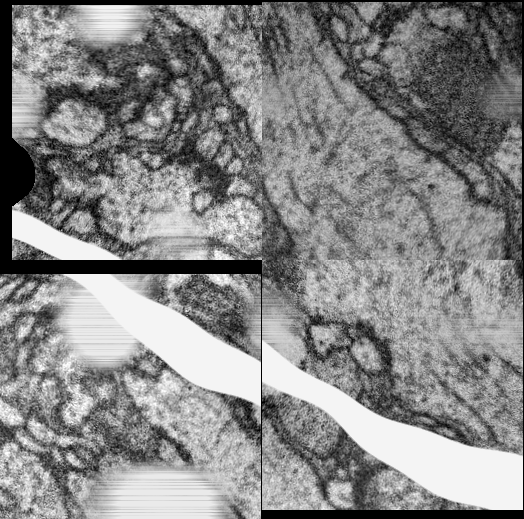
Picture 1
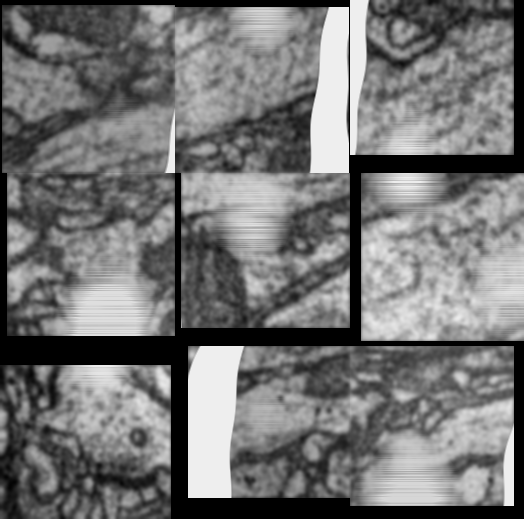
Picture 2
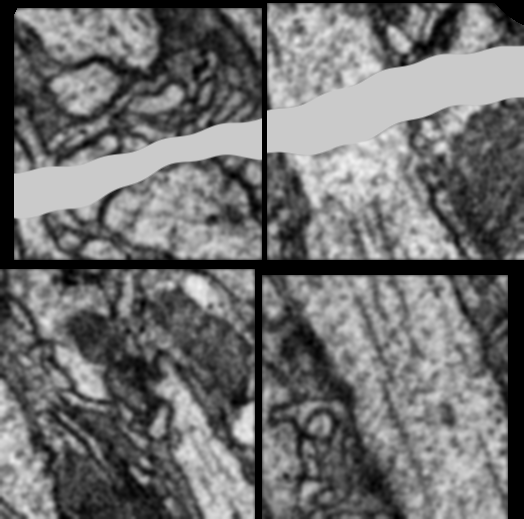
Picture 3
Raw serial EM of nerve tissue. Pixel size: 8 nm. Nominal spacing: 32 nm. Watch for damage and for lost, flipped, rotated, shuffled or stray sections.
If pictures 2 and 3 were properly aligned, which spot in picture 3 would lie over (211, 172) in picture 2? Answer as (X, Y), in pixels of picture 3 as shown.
(423, 27)

